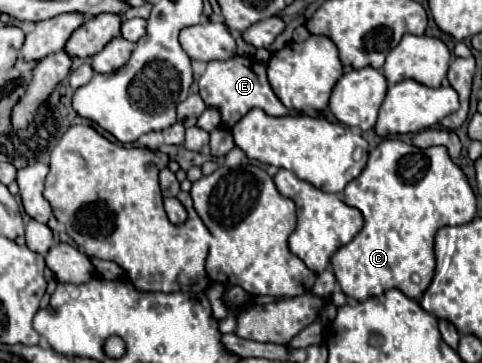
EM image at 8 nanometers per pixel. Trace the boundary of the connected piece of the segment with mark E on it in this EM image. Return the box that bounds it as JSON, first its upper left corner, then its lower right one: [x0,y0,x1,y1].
[198,57,302,129]

